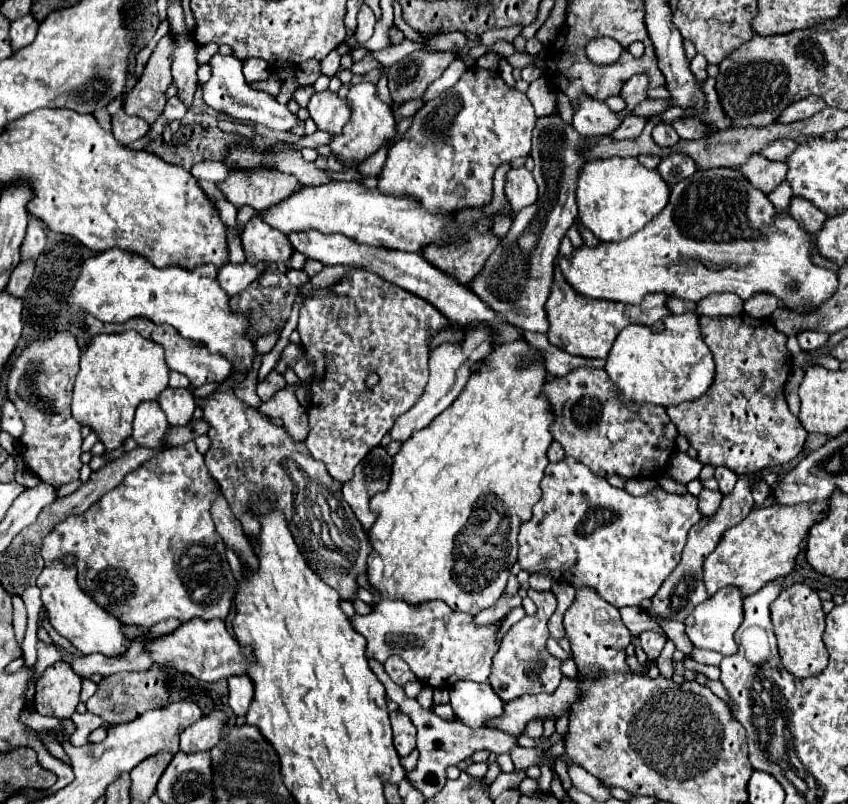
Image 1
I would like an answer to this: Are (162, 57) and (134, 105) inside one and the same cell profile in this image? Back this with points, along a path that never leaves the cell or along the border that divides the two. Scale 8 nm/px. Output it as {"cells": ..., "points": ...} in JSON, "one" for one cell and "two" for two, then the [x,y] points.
{"cells":"one","points":[[134,102]]}

